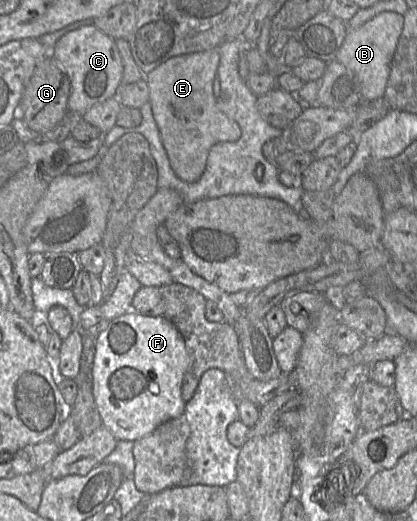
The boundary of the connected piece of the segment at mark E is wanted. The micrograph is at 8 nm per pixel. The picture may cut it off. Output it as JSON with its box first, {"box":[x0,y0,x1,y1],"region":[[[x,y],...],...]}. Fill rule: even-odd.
{"box":[145,48,241,182],"region":[[[218,48],[178,55],[145,75],[149,102],[170,165],[176,175],[186,182],[200,179],[214,144],[236,141],[241,136],[240,126],[218,108],[213,93],[219,60]]]}

